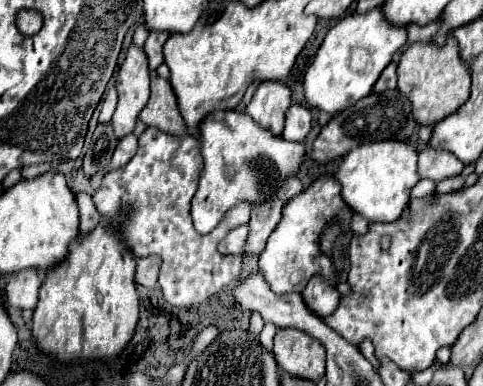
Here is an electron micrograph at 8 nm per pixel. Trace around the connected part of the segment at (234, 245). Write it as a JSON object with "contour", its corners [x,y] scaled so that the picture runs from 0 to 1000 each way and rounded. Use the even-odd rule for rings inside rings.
{"contour":[[[501,580],[501,585],[476,596],[476,606],[468,617],[460,617],[460,627],[451,632],[451,648],[460,658],[501,658],[501,642],[509,632],[509,611],[513,611],[513,585]]]}

